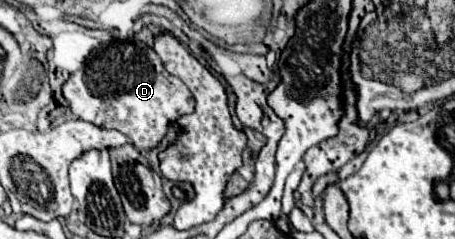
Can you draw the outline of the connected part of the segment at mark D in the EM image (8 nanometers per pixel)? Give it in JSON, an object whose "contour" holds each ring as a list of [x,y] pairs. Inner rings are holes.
{"contour":[[[139,39],[115,41],[95,49],[85,67],[65,81],[63,97],[73,115],[97,127],[125,133],[139,151],[155,149],[165,139],[171,123],[195,109],[187,85],[167,73],[159,55]]]}

